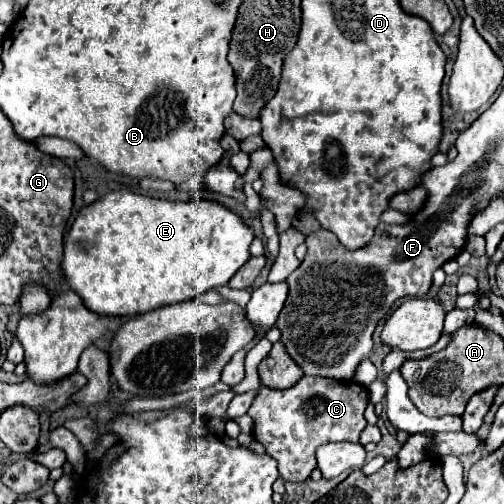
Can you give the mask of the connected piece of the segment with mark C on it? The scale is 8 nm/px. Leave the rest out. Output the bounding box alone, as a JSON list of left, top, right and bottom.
[248,375,368,481]

